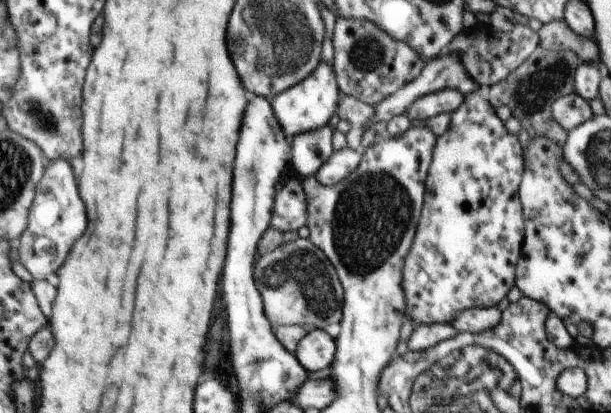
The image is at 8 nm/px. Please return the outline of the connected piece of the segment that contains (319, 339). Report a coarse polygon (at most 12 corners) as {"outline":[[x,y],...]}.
{"outline":[[313,328],[298,342],[296,359],[306,371],[330,367],[334,334]]}

